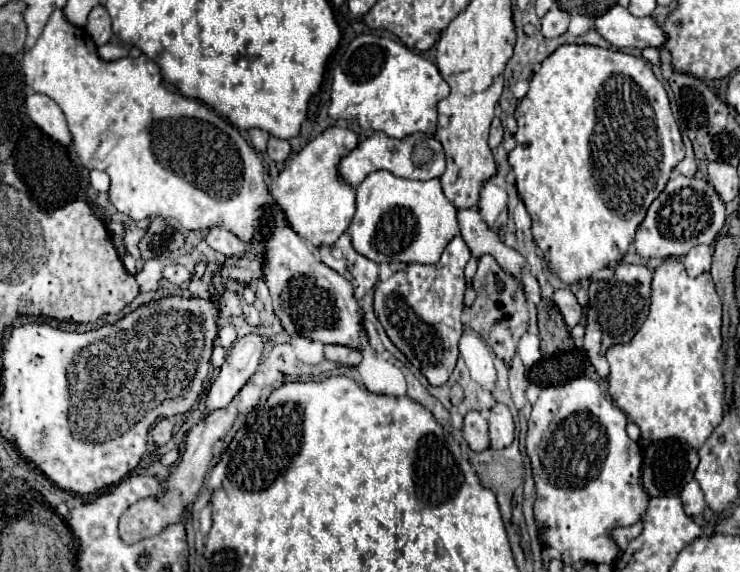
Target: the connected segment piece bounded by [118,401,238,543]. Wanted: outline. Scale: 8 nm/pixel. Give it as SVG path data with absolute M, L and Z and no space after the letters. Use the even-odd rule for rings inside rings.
M232 401L228 407L224 409L216 409L212 411L210 415L206 415L200 423L196 423L190 433L186 435L186 445L184 445L184 453L180 455L178 463L172 467L170 475L164 479L164 487L166 487L166 495L156 501L156 499L144 499L144 501L138 501L136 505L130 505L122 517L120 517L120 523L118 523L118 535L124 543L136 543L144 537L152 537L156 533L160 533L164 529L164 525L170 525L170 523L176 523L184 517L184 509L188 503L194 503L198 493L200 493L200 487L202 487L202 481L204 481L204 475L208 471L208 465L212 461L212 445L226 437L228 431L232 429L234 421L238 417L238 409L236 409L236 401Z

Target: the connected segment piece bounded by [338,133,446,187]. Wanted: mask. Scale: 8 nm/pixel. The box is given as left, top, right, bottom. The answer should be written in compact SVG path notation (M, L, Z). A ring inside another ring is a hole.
M372 133L372 137L368 137L366 141L362 141L360 145L356 145L348 155L344 155L338 163L338 175L342 177L344 183L356 187L368 173L374 173L374 171L380 171L380 169L386 169L390 171L392 175L396 177L404 177L404 179L434 179L434 177L440 177L444 173L444 151L442 151L442 145L438 139L428 139L428 147L434 151L432 155L432 161L428 163L414 163L412 161L412 153L414 153L414 147L420 143L422 135L416 133L412 137L406 137L404 141L396 141L396 139L390 139L386 137L384 133Z

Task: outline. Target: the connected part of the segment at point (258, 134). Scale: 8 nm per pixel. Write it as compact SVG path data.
M250 129L250 131L248 131L248 137L250 137L252 147L254 147L258 153L266 151L266 141L268 141L268 137L270 137L266 131L262 131L262 129Z

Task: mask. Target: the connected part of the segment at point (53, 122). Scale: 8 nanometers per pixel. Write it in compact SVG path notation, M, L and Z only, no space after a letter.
M42 93L26 95L26 113L46 135L60 141L62 145L70 145L72 137L68 133L64 115L48 95L42 95Z

